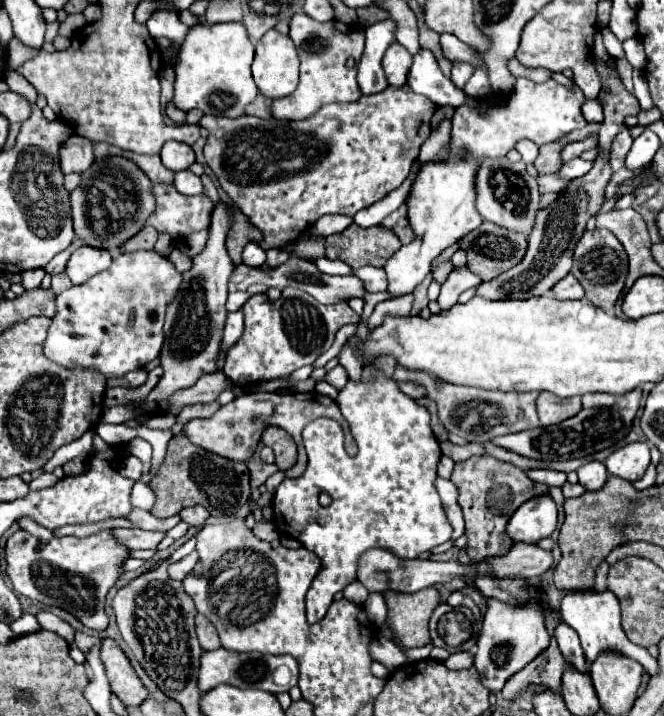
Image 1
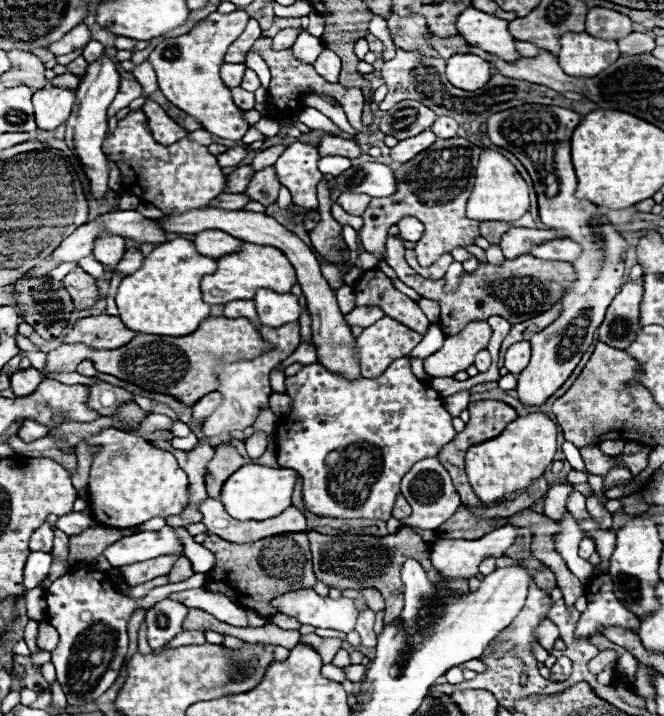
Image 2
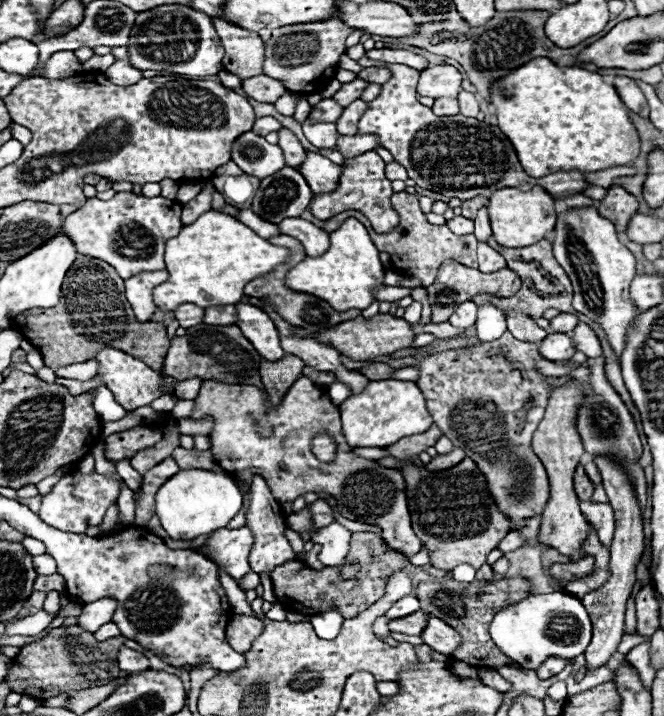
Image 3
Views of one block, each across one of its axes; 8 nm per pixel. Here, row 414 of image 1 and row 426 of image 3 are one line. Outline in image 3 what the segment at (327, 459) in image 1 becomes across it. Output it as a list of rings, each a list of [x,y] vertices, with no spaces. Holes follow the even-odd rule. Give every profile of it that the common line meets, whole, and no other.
[[[370,382],[360,394],[344,400],[340,410],[344,436],[354,448],[386,448],[396,444],[400,438],[422,434],[432,426],[432,416],[426,408],[426,400],[414,382]]]

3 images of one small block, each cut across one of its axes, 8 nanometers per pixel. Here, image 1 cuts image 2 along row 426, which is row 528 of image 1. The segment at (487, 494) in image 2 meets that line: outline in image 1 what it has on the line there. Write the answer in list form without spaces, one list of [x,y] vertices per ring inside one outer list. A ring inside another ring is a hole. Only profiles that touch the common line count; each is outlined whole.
[[[550,494],[536,496],[524,502],[508,520],[508,536],[512,542],[538,544],[542,538],[548,538],[558,524],[556,504]]]

